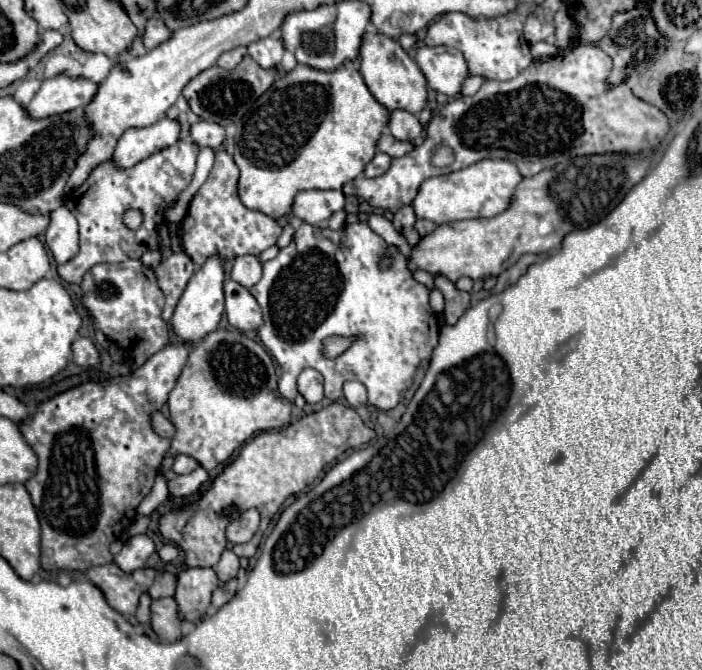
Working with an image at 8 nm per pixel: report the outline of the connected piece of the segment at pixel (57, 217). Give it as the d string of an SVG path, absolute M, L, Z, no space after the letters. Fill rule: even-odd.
M64 205L50 213L50 225L44 233L46 245L50 247L58 263L70 261L78 253L78 221Z

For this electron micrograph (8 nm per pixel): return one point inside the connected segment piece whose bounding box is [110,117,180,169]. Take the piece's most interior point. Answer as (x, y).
(136, 144)

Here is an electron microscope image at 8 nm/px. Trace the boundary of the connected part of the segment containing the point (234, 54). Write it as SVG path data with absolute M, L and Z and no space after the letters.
M236 47L236 49L232 49L232 51L224 53L224 55L220 55L218 65L224 67L224 69L234 69L234 67L242 61L244 55L246 55L246 47Z

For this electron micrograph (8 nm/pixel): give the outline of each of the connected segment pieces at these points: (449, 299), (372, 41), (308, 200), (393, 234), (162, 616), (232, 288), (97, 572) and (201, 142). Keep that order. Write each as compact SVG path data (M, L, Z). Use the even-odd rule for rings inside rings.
M434 275L434 285L444 293L444 299L446 299L446 309L444 309L446 323L454 325L462 317L462 313L468 309L470 293L458 291L454 287L454 283L450 279L446 279L444 275Z
M366 33L362 39L362 67L360 73L370 89L370 93L376 97L378 103L382 103L388 111L394 109L404 109L412 115L418 115L426 107L428 99L428 87L426 87L426 77L416 65L414 59L408 57L408 53L400 47L398 41L378 35L378 33Z
M342 189L302 191L294 199L292 213L306 223L324 225L330 219L330 215L344 209L344 203L346 203L346 195Z
M370 215L368 225L370 225L370 229L372 229L374 233L378 233L386 243L396 245L396 247L400 249L400 253L404 253L404 257L410 257L412 247L406 243L404 235L398 233L398 231L394 229L394 225L392 225L388 219L384 219L382 215Z
M162 597L152 601L150 625L152 625L152 631L166 641L180 639L180 621L176 615L176 601L172 597Z
M230 279L224 283L224 295L226 295L226 317L234 329L246 333L256 331L262 325L260 307L248 289Z
M116 563L90 567L86 579L94 583L106 597L108 605L120 615L132 615L138 607L140 595L152 585L156 577L154 569L138 569L132 573L122 571Z
M198 121L196 125L190 127L190 137L198 147L210 147L218 149L224 141L224 127L208 121Z

